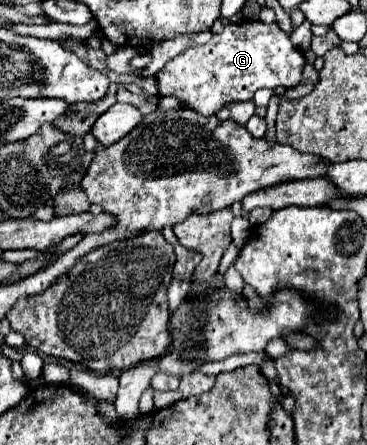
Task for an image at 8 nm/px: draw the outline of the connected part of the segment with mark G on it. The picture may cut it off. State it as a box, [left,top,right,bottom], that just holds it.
[156,20,306,116]

